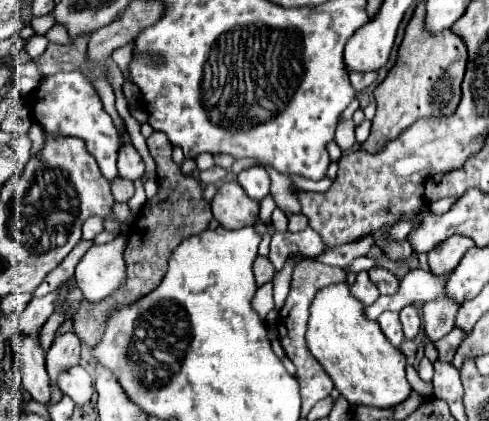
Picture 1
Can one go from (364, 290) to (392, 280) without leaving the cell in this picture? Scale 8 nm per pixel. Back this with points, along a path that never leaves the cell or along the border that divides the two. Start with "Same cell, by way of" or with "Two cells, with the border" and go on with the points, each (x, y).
Two cells, with the border (368, 270), (368, 275), (370, 276), (372, 283), (377, 287), (377, 290), (381, 293), (381, 296)

